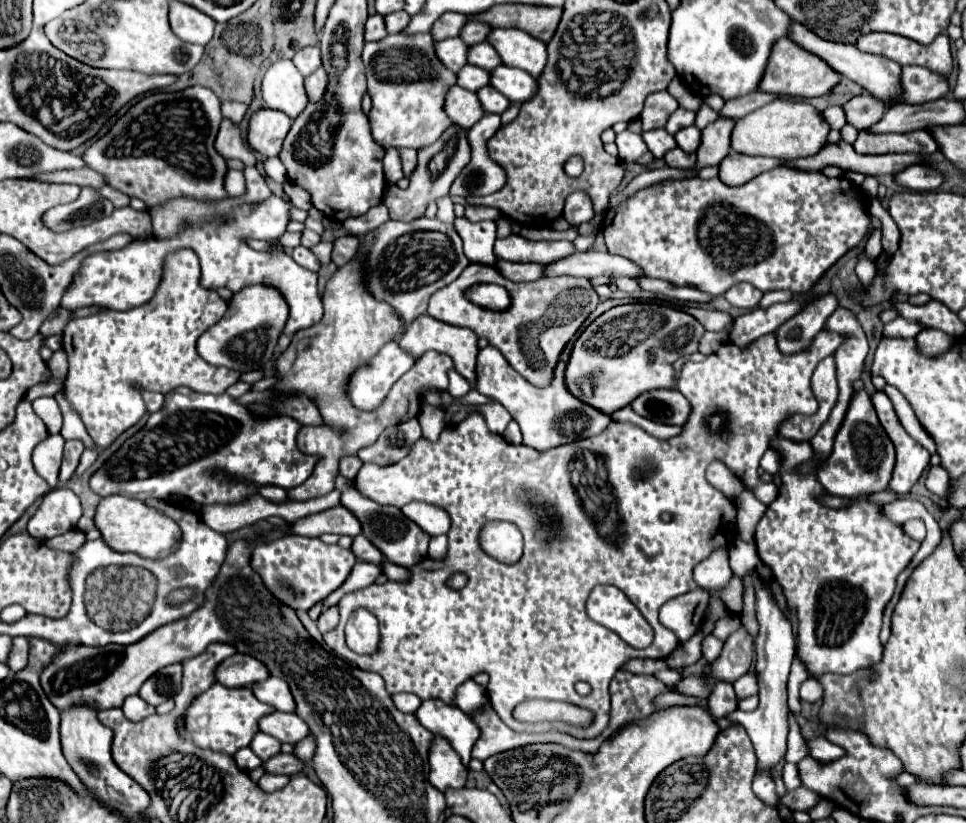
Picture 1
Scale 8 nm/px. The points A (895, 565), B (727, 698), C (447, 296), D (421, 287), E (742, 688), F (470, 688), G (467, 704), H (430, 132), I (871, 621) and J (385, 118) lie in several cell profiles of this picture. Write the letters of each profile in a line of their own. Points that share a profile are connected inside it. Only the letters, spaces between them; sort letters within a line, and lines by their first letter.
A I
B
C
D
E
F G
H J

